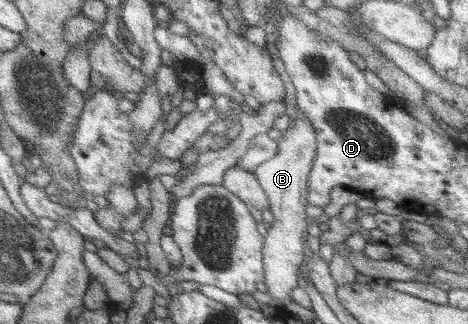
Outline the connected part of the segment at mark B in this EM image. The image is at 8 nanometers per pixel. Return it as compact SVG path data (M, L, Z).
M307 116L291 118L291 127L283 132L277 140L277 153L271 160L261 163L251 172L261 191L269 201L268 210L273 217L269 229L262 237L262 273L260 287L276 299L279 306L288 301L293 287L297 287L298 266L303 259L305 231L310 225L304 208L307 195L307 175L312 167L316 151L315 131Z

